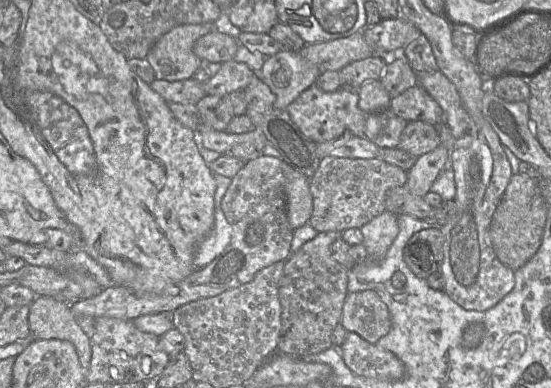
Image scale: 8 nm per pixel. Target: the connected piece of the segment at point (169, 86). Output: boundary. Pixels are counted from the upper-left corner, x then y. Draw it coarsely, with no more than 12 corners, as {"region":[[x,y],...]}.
{"region":[[193,78],[149,85],[167,103],[196,105],[207,95]]}

